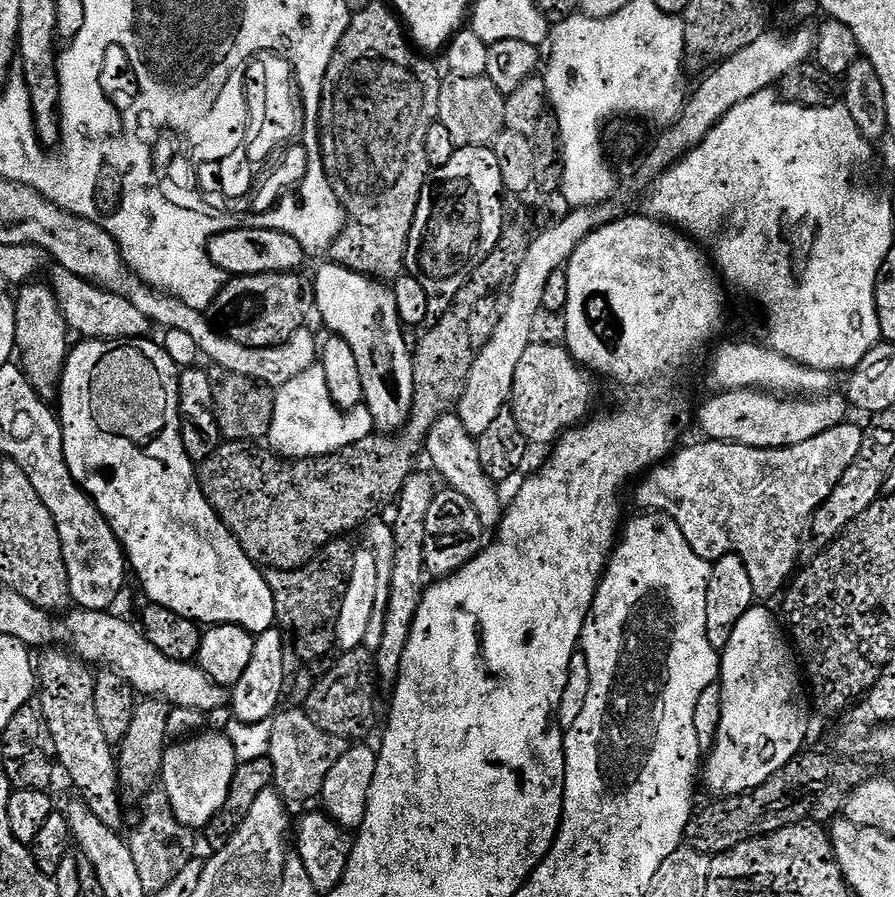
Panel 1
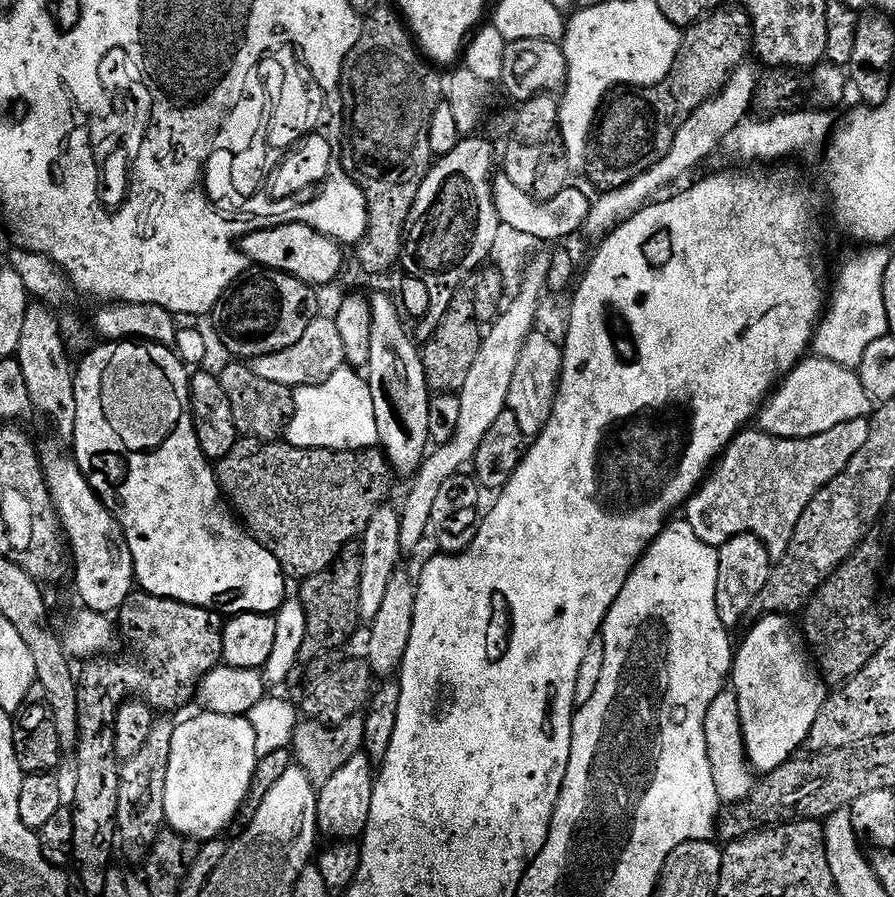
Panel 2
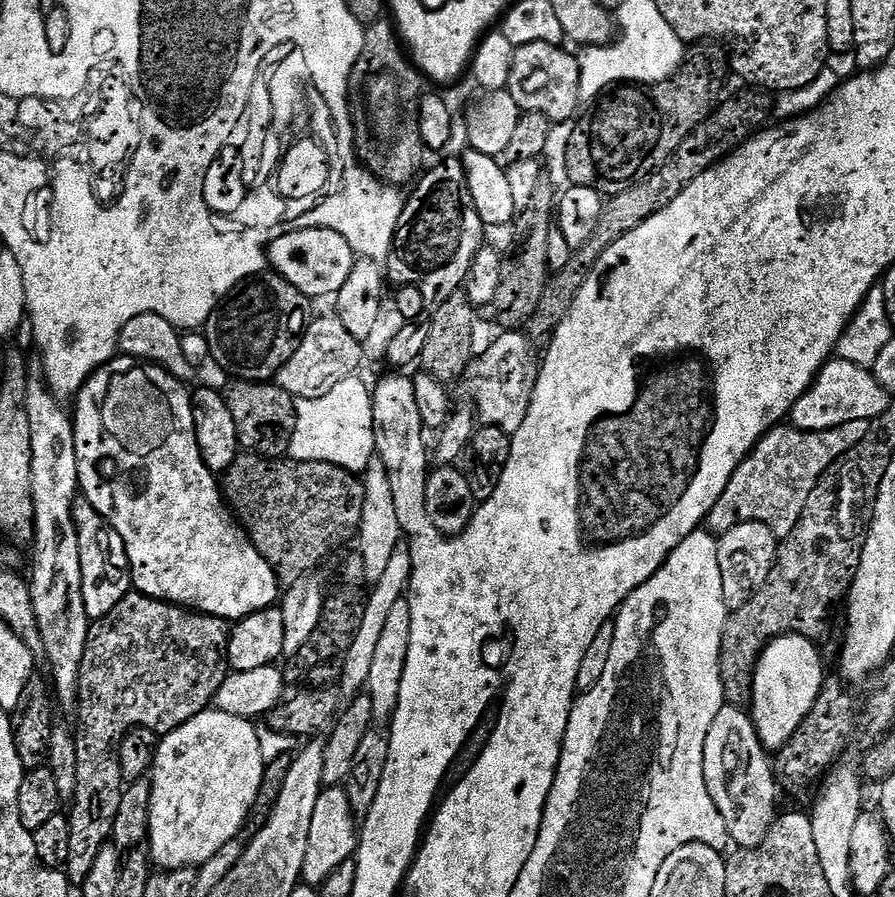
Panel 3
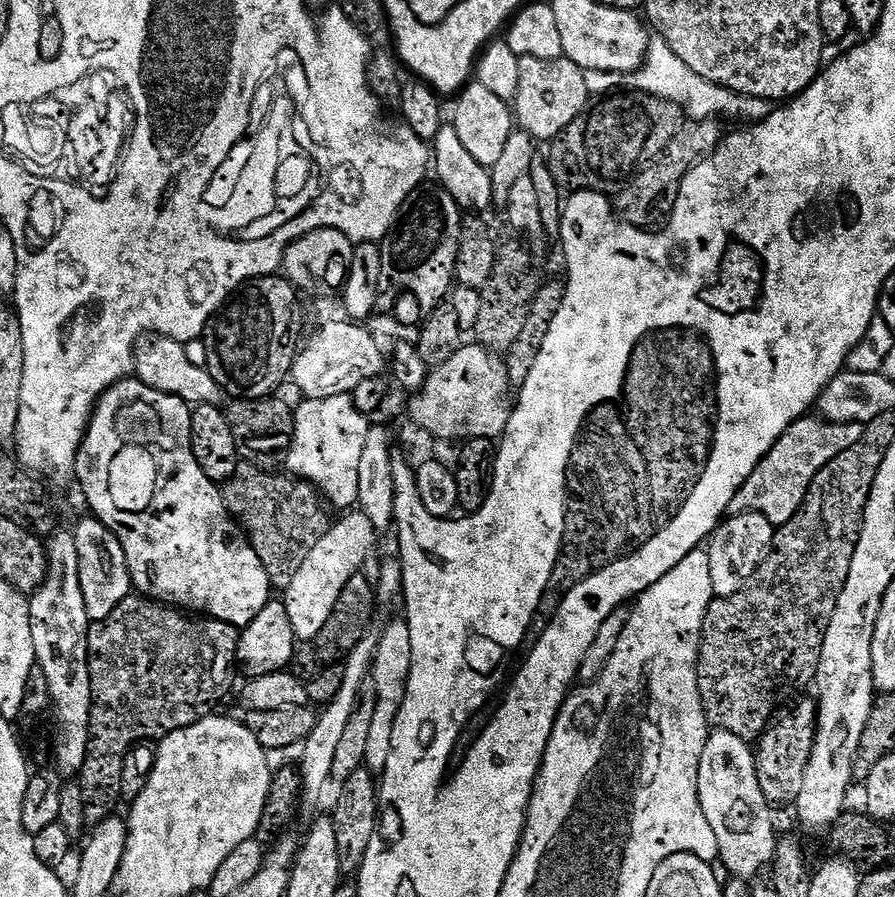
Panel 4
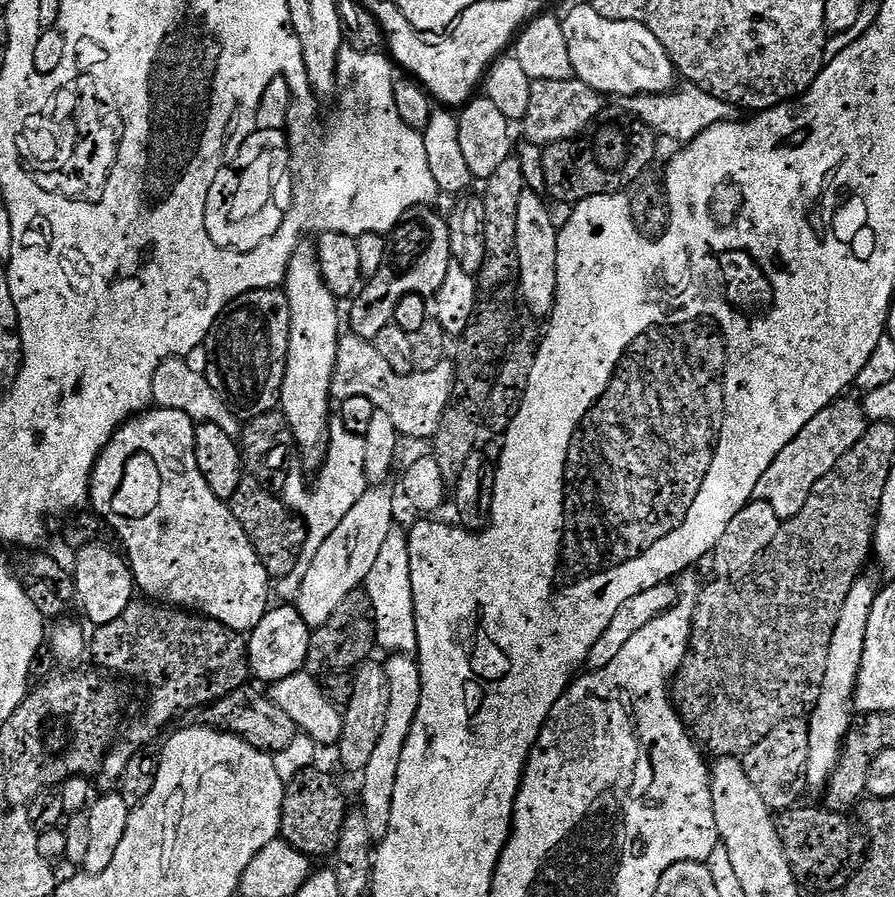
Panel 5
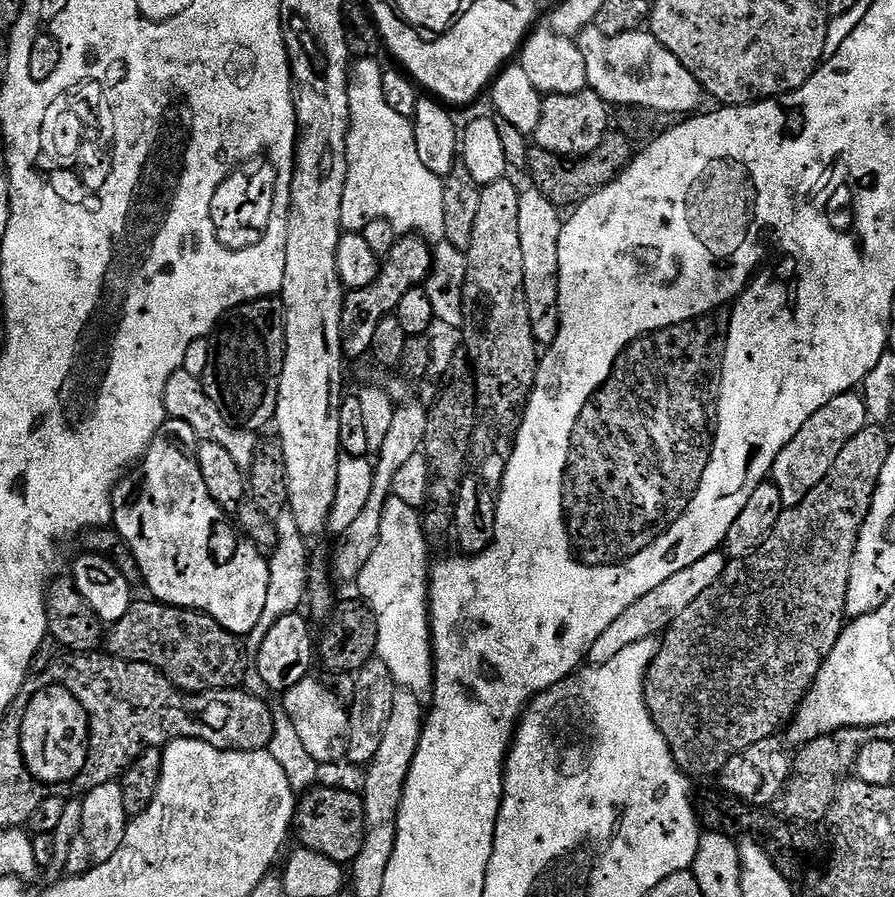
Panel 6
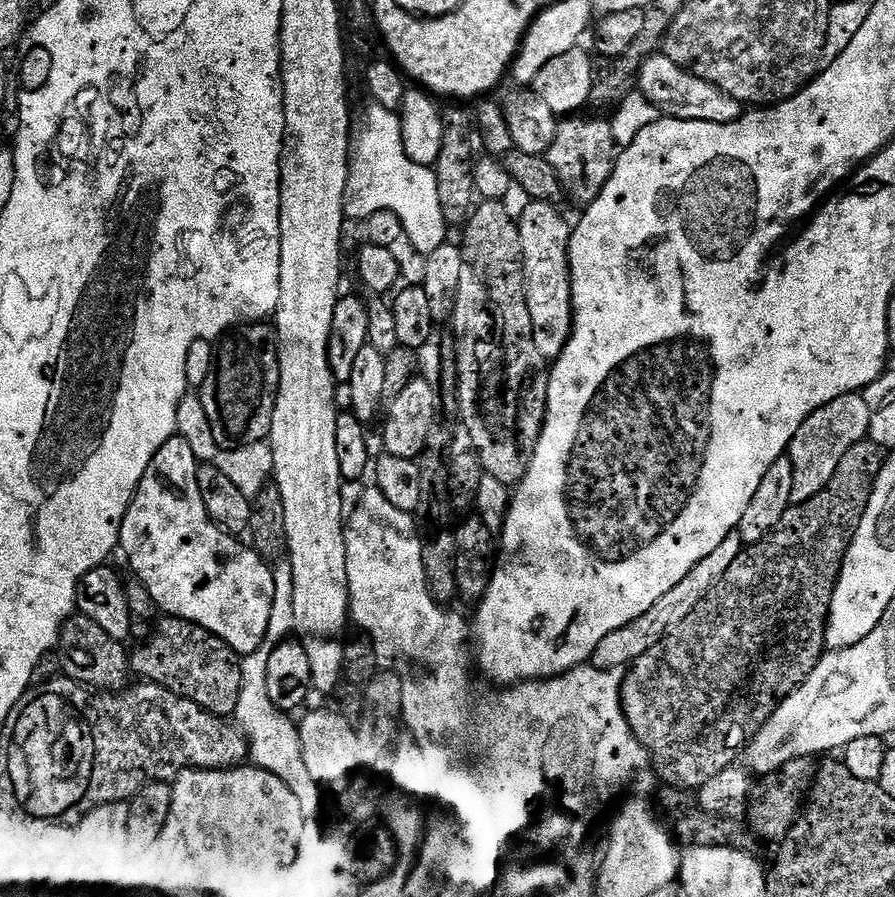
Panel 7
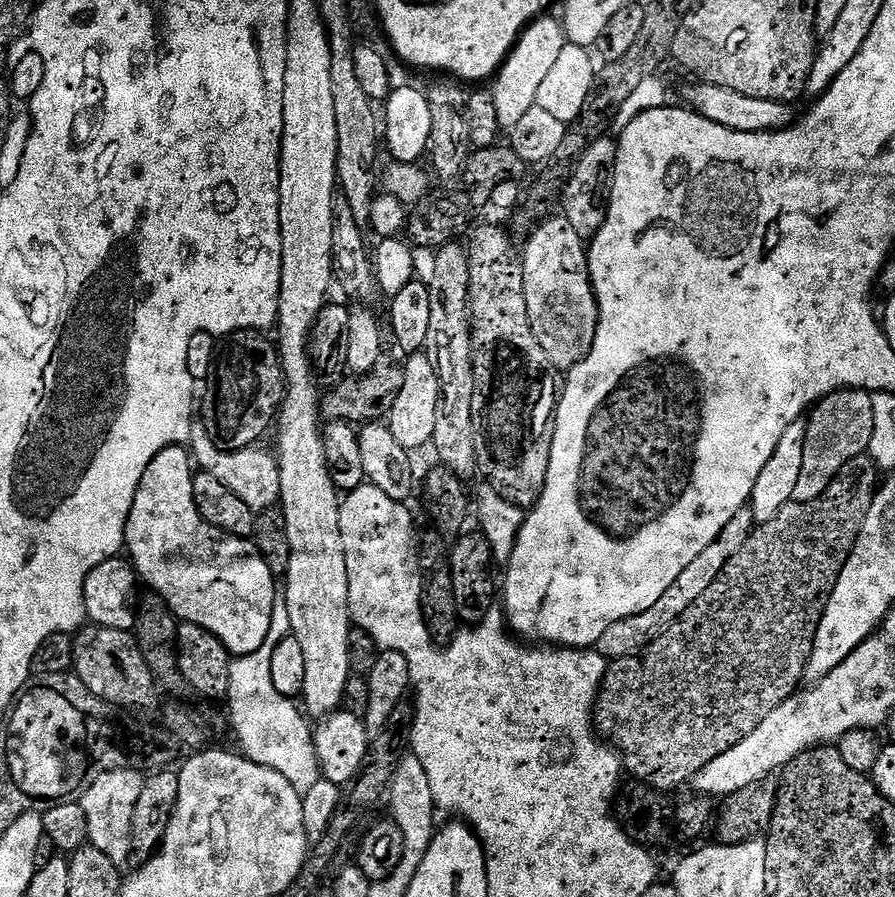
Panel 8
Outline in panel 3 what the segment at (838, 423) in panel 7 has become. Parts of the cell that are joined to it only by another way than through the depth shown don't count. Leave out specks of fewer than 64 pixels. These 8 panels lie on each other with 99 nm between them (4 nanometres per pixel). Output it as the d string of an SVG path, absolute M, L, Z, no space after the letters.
M777 426L756 443L756 447L730 478L722 498L710 510L706 521L709 533L723 534L739 524L777 526L787 516L799 517L814 486L828 467L839 460L846 444L839 431L797 432L791 426Z

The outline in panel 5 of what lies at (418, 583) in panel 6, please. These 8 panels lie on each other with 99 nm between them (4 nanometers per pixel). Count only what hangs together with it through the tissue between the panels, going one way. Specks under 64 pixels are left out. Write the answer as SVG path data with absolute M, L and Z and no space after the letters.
M393 530L386 538L386 542L382 542L382 550L378 553L378 558L374 561L374 566L370 569L370 574L367 580L362 585L363 591L367 592L370 602L372 603L372 611L376 618L376 642L382 649L385 648L385 653L407 653L412 654L416 651L416 615L414 614L414 594L410 586L410 550L408 549L408 538L403 531Z

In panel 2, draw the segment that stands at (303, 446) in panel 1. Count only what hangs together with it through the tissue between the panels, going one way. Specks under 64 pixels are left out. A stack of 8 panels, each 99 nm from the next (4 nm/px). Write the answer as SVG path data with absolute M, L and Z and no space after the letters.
M342 366L329 380L297 387L294 394L296 413L291 413L286 424L287 443L296 440L293 449L300 450L304 444L345 444L348 450L377 447L380 435L374 400L357 369Z

